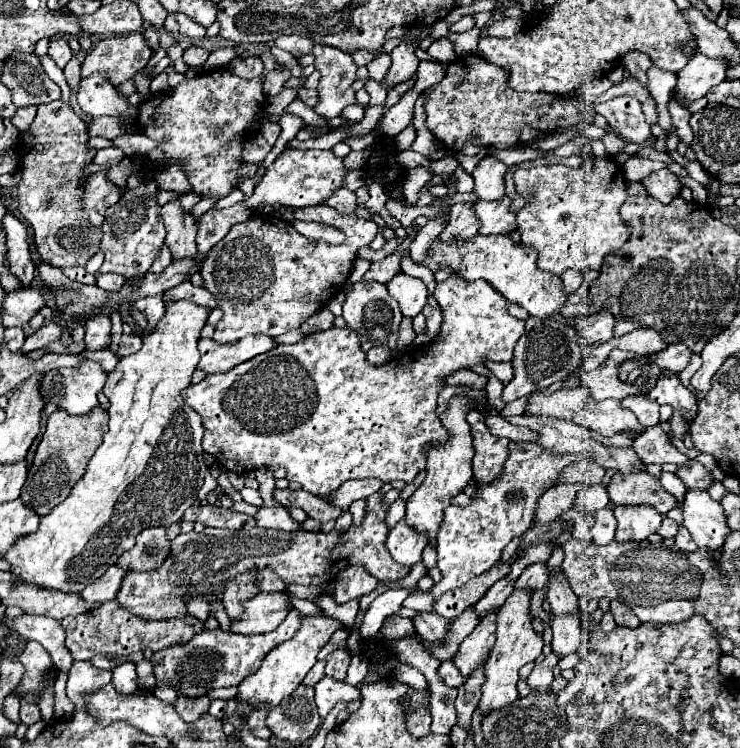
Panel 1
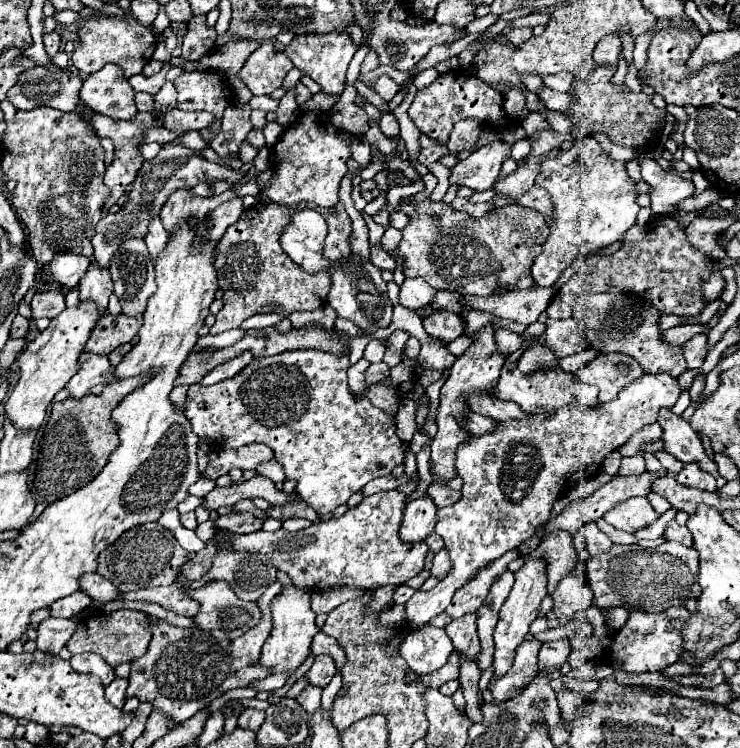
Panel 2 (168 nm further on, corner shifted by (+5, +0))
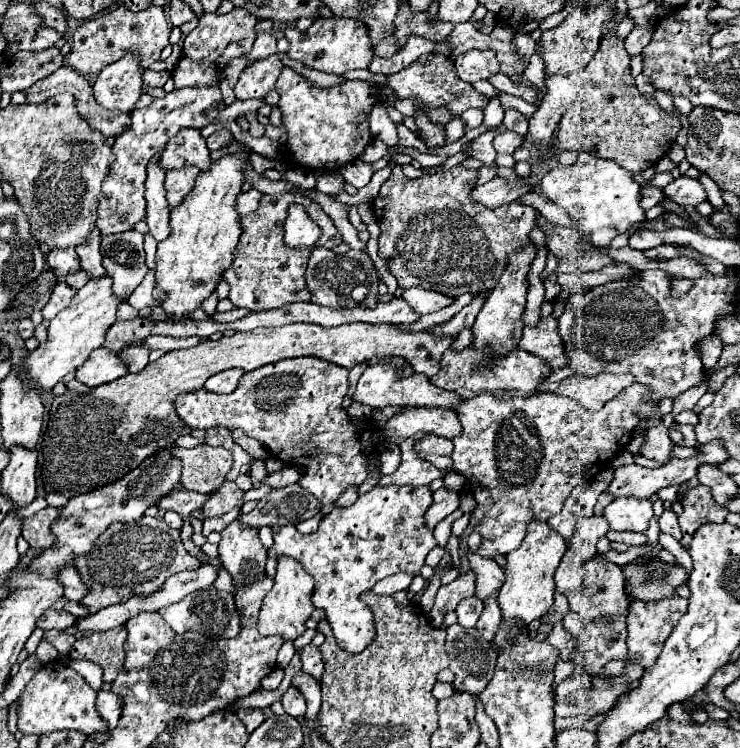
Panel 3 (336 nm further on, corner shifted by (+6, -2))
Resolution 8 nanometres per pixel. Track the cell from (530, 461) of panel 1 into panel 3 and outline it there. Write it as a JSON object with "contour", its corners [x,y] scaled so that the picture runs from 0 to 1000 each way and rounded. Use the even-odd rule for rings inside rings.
{"contour":[[[855,512],[847,517],[834,533],[823,536],[812,549],[799,552],[791,544],[785,544],[780,536],[769,531],[755,528],[739,528],[739,525],[723,525],[723,528],[701,528],[699,523],[691,525],[647,525],[639,533],[631,533],[615,544],[615,552],[623,563],[623,582],[615,584],[612,595],[612,624],[618,632],[623,632],[636,648],[636,655],[645,678],[636,686],[636,702],[642,702],[642,710],[653,715],[653,729],[647,731],[647,742],[666,745],[672,739],[685,742],[709,718],[712,699],[726,691],[728,697],[739,697],[750,686],[758,683],[766,662],[788,643],[788,638],[804,640],[812,630],[823,622],[823,614],[831,611],[836,600],[842,600],[853,590],[853,579],[866,566],[855,552],[858,549],[874,549],[882,552],[882,560],[874,566],[880,571],[888,571],[893,566],[891,544],[880,536],[872,536],[874,517]]]}

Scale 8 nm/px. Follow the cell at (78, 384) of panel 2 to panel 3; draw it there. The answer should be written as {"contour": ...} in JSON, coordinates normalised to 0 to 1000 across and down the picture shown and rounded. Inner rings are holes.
{"contour":[[[142,464],[128,467],[123,477],[104,493],[104,509],[115,512],[118,517],[134,517],[166,501],[172,501],[166,480],[161,480],[161,472],[153,472]]]}

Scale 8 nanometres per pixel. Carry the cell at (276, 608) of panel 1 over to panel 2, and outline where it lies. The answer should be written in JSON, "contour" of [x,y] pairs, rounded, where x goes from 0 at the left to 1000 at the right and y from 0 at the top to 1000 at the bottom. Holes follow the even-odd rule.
{"contour":[[[286,777],[278,785],[254,790],[254,795],[270,803],[270,820],[262,825],[262,830],[270,841],[281,844],[292,854],[319,854],[351,833],[351,811],[341,803],[327,803],[303,777]]]}

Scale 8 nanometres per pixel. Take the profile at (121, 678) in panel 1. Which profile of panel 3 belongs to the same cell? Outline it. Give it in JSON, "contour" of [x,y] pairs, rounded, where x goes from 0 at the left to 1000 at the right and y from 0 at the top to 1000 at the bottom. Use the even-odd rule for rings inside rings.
{"contour":[[[134,924],[131,937],[128,937],[128,948],[134,951],[136,961],[145,964],[147,977],[153,977],[158,964],[161,964],[161,956],[164,956],[164,934],[161,934],[161,929],[155,929],[153,924]]]}

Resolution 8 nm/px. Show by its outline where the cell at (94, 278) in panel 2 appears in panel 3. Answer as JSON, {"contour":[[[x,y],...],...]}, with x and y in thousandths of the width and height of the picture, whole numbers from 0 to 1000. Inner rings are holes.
{"contour":[[[128,303],[128,306],[123,309],[123,314],[118,317],[118,322],[109,325],[109,328],[101,333],[104,341],[107,341],[107,346],[109,346],[109,360],[118,362],[118,365],[123,365],[126,373],[142,368],[139,354],[136,354],[134,325],[136,325],[136,311],[134,311],[134,306]]]}

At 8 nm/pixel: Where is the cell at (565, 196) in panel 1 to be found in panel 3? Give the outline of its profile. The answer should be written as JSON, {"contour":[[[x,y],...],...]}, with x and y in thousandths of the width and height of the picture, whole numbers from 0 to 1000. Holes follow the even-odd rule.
{"contour":[[[791,202],[782,205],[774,223],[750,223],[739,231],[731,242],[731,258],[782,295],[793,328],[823,330],[834,314],[872,295],[872,282],[864,274],[864,245],[855,234],[831,215],[809,213]]]}

